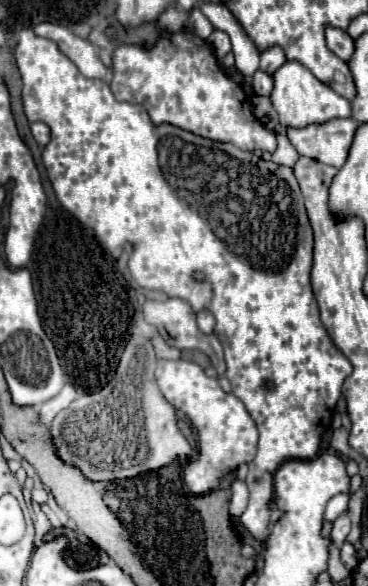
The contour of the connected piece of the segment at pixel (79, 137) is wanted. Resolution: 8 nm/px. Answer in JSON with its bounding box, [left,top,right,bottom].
[16,29,352,541]

